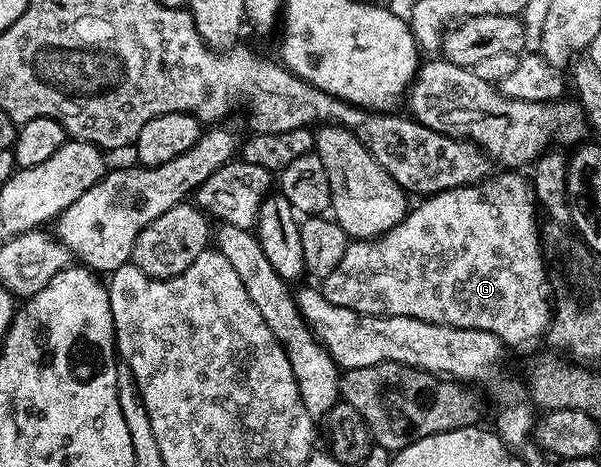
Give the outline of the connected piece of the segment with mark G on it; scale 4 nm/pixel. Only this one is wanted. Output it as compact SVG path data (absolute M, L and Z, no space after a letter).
M500 171L500 174L498 173L499 172L480 181L477 185L467 185L466 187L458 187L457 189L443 189L442 192L438 194L425 196L423 200L421 200L424 201L421 205L413 204L411 208L409 208L408 215L404 218L404 221L395 225L390 231L386 231L383 237L359 242L358 248L360 248L360 253L356 253L356 251L349 252L346 258L346 267L330 271L330 275L326 278L325 284L328 286L323 286L322 289L324 298L338 307L346 307L347 309L353 309L359 313L369 313L375 317L413 317L414 319L422 319L426 323L442 323L443 325L449 325L450 327L466 327L467 329L477 329L478 331L490 332L490 334L499 337L503 344L508 347L511 347L511 345L520 345L523 341L528 341L531 337L538 336L539 333L541 336L541 334L547 330L548 323L552 319L552 302L554 297L550 292L550 270L544 260L544 251L540 243L541 230L538 228L538 225L536 229L536 211L538 212L538 205L534 200L533 187L527 176L525 176L525 178L519 177L521 174L516 171Z

